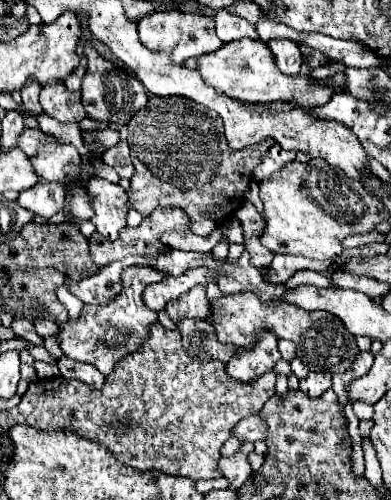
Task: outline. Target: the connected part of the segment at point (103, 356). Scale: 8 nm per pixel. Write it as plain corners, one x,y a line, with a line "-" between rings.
148,267
126,269
122,273
124,289
114,301
110,301
106,307
84,305
78,321
68,321
60,325
60,333
56,337
60,339
64,355
74,361
84,361
94,365
102,375
110,375
118,361
122,361
126,355
136,353
146,343
150,335
150,327
158,321
158,313
144,305
142,291
148,285
158,283
162,277
164,277
162,273

